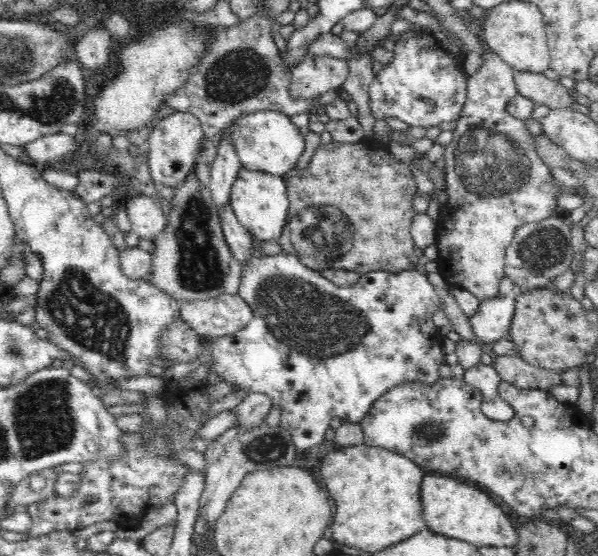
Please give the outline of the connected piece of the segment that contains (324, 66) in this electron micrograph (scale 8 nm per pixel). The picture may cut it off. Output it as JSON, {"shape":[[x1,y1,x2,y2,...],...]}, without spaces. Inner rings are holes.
{"shape":[[309,58,294,68,290,93,297,99,315,99,331,88,341,89,349,71,344,58]]}

